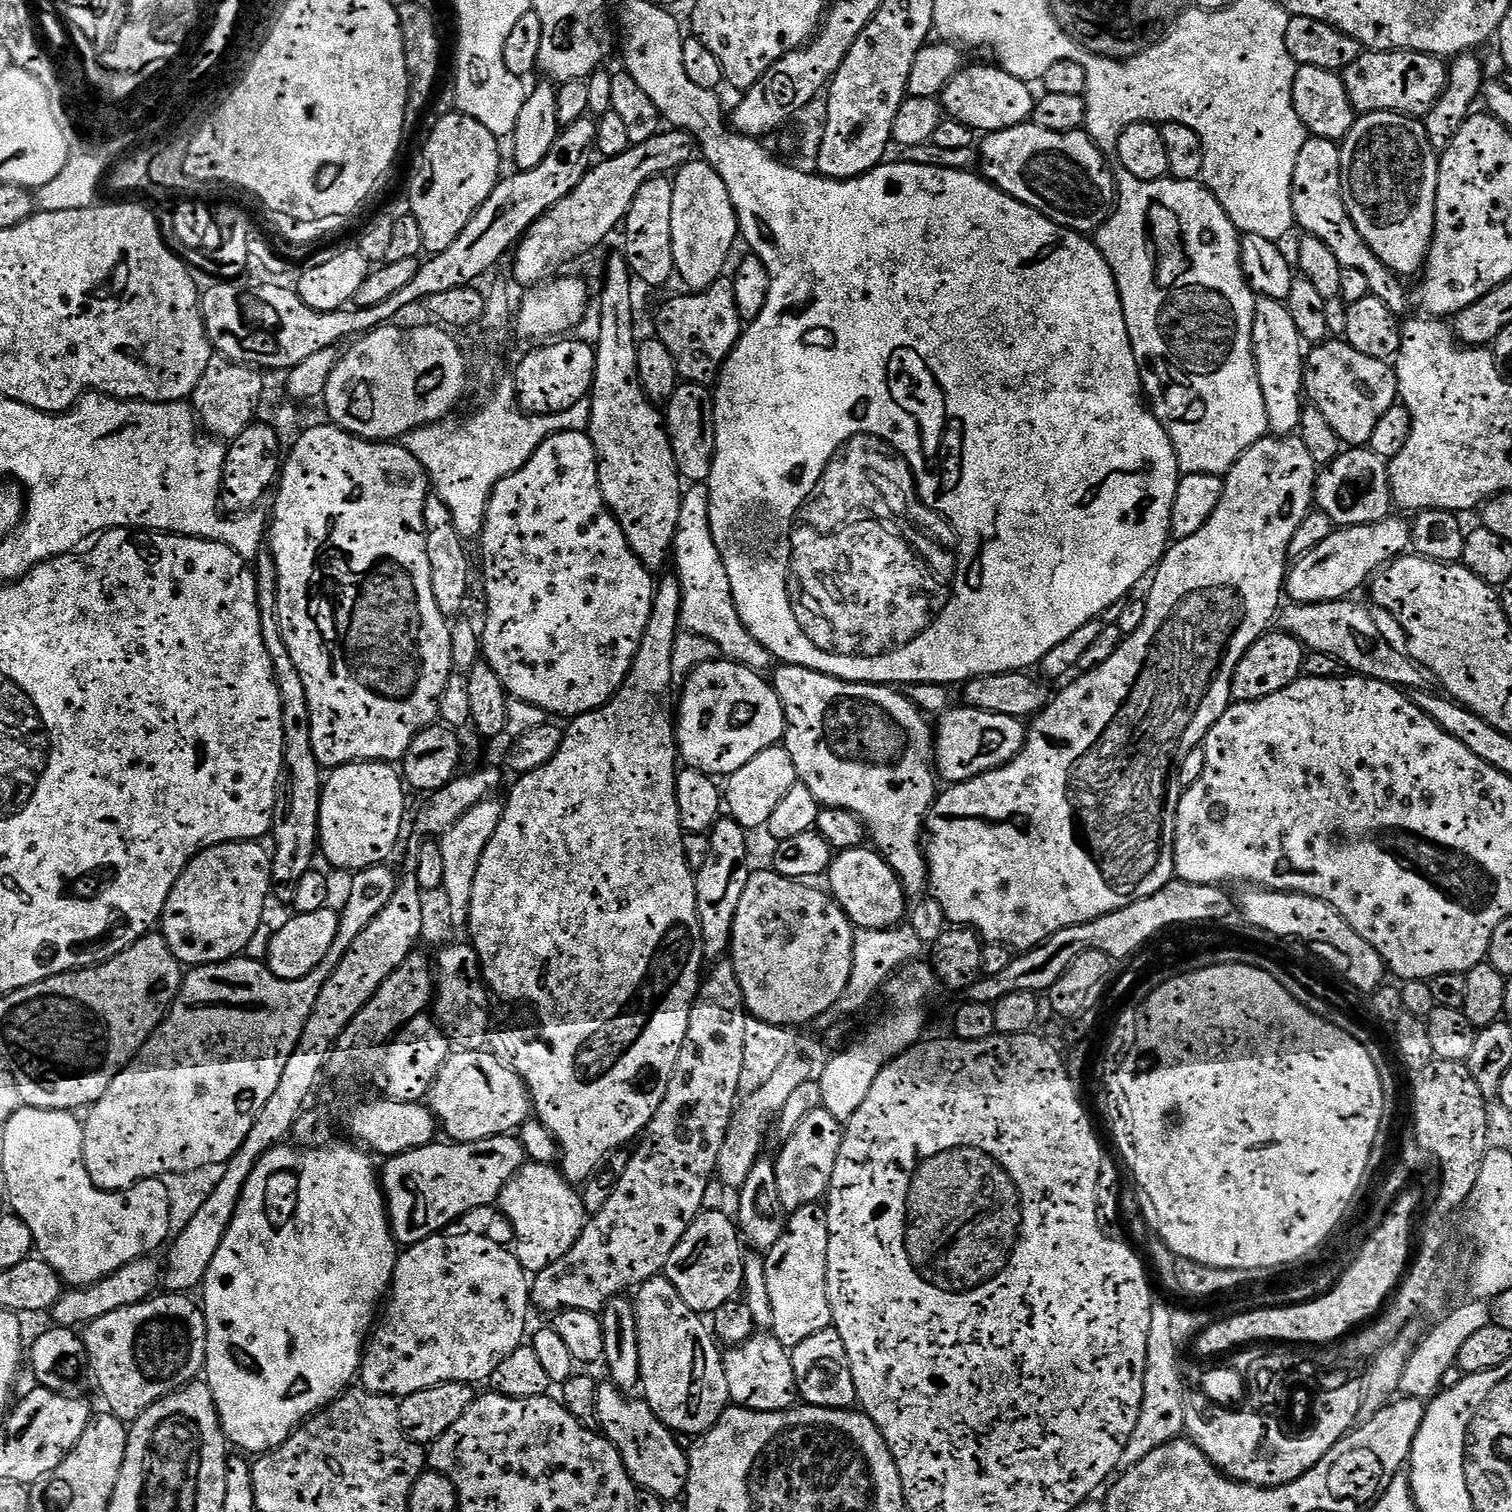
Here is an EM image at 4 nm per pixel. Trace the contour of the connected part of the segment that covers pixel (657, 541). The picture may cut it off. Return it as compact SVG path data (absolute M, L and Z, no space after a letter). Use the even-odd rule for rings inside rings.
M616 276L612 284L602 284L604 305L600 308L600 341L595 341L596 374L592 383L590 403L592 417L588 419L586 429L592 437L592 445L596 448L596 465L600 489L608 508L616 521L622 526L622 534L626 534L626 542L634 550L634 554L649 570L657 570L664 563L669 563L674 552L676 531L680 525L686 493L686 484L676 465L672 438L668 433L666 416L660 412L652 401L642 382L638 368L638 339L632 333L632 298L634 288L624 288L624 280Z

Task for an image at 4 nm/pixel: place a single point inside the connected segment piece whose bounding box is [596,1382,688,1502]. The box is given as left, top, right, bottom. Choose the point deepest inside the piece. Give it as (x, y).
(656, 1462)

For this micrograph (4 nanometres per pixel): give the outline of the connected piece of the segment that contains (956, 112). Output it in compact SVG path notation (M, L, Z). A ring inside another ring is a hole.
M999 66L984 68L973 76L958 74L945 86L942 104L951 119L967 124L980 134L1001 132L1019 124L1031 121L1032 111L1036 109L1037 97L1032 97L1029 81L1014 78L1014 74L1005 72Z

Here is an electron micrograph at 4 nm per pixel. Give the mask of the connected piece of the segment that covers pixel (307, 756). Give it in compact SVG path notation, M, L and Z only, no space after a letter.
M264 608L264 620L260 623L262 642L266 642L266 650L272 659L272 669L276 671L276 684L280 687L280 709L284 727L284 768L280 772L280 791L276 797L270 829L271 839L276 839L276 845L271 845L270 848L271 895L275 899L277 896L285 906L291 906L298 881L302 874L312 871L312 860L318 855L320 791L324 789L325 777L310 742L310 708L306 702L306 688L302 686L302 674L298 674L298 666L294 666L290 650L286 650L282 626L276 628L276 613L278 612L272 612L272 608Z

